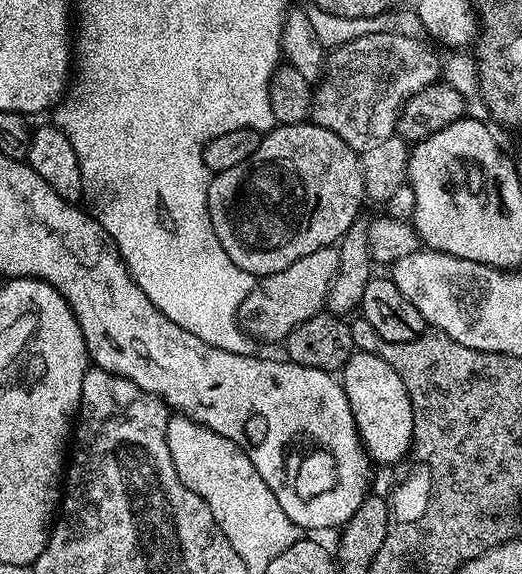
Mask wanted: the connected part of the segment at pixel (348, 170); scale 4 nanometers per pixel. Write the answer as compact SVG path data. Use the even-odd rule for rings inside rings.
M313 123L278 125L259 140L256 151L251 157L244 159L244 163L240 163L240 167L232 167L229 171L211 176L208 187L208 215L212 229L216 231L216 239L220 239L220 247L224 247L224 251L228 253L228 259L232 259L232 263L236 263L236 267L248 271L254 278L261 279L276 271L284 271L284 267L292 267L292 263L296 263L296 259L304 259L304 255L312 255L312 251L328 249L335 243L341 242L342 236L350 230L352 223L359 220L361 213L358 212L362 209L362 201L366 200L366 188L362 178L362 163L359 154L344 143L338 134Z

